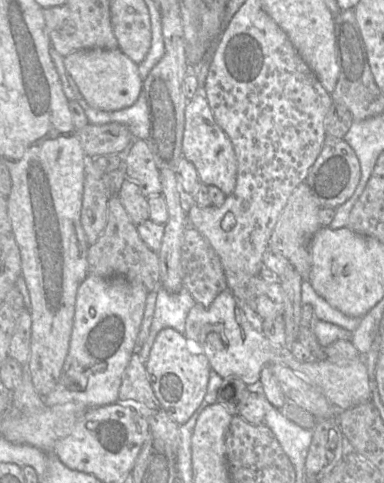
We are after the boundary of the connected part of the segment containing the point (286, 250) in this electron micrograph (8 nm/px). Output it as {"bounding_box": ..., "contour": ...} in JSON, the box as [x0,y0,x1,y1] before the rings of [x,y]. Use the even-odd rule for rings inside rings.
{"bounding_box":[268,182,322,281],"contour":[[[306,182],[298,185],[282,210],[268,240],[268,249],[285,257],[303,281],[308,281],[311,271],[310,245],[314,235],[322,227],[319,219],[320,206]]]}

